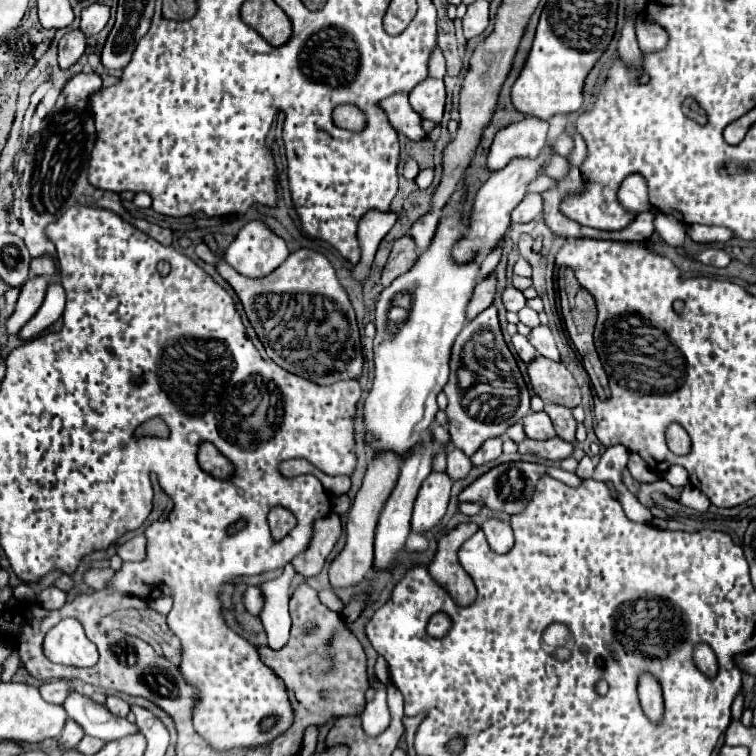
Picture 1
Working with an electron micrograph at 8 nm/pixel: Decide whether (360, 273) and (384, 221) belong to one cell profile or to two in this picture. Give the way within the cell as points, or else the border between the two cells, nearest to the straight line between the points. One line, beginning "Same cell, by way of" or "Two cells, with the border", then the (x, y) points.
Same cell, by way of (368, 247)

